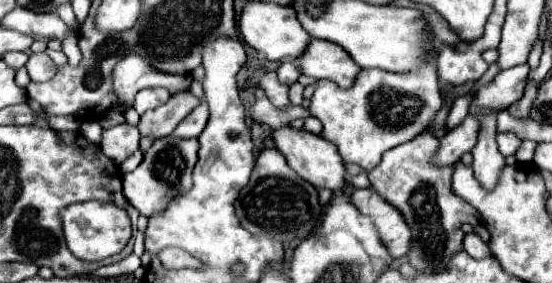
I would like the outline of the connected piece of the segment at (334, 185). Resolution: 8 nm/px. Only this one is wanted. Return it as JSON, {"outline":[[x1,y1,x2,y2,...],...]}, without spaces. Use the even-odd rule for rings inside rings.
{"outline":[[282,127,274,131,274,143,276,149,286,157,288,165,308,183,312,183,318,189,330,189,330,191,338,191,346,185,346,167,344,161,336,149,336,145,332,145,330,141,326,141,320,135,314,133,306,133,304,129,296,131,292,127]]}

